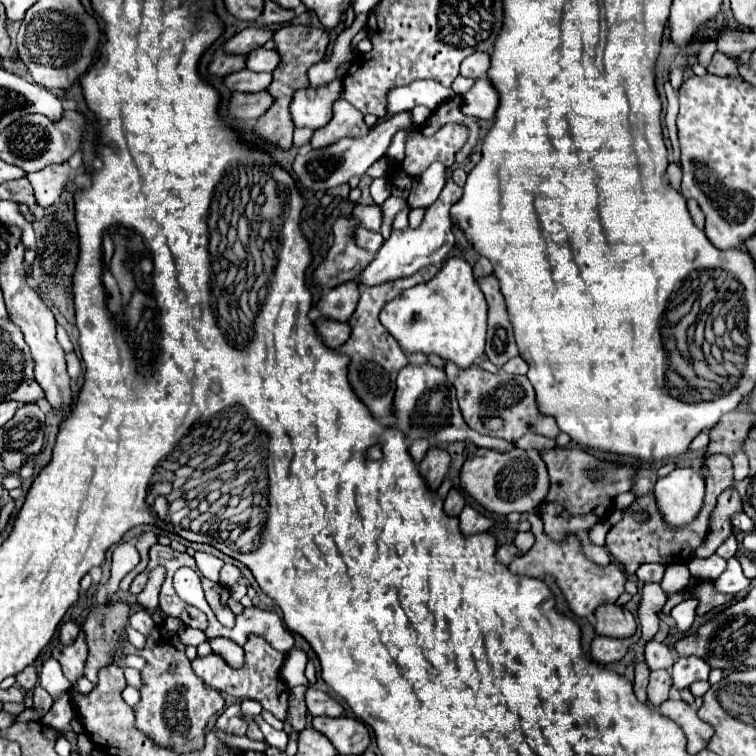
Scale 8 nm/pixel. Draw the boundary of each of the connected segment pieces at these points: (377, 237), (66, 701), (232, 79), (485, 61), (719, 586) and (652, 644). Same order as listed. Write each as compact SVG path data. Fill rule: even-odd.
M361 227L361 229L355 231L355 241L357 241L357 245L361 245L363 249L373 251L373 253L377 253L377 249L383 245L381 233L369 231L369 229L365 229L365 227Z
M63 693L59 699L55 699L53 707L45 713L43 723L51 725L53 729L59 729L61 733L65 729L71 727L71 719L75 717L75 709L73 709L73 701L69 693Z
M249 69L235 71L225 79L229 89L245 91L245 93L263 91L271 85L271 81L273 81L273 73L255 73L255 71L249 71Z
M473 53L461 63L461 75L481 79L489 69L489 55L487 53Z
M731 557L727 561L727 569L715 579L715 589L721 593L739 593L743 589L747 589L751 585L751 581L747 581L747 577L743 577L743 571L739 569L739 561L735 561L735 557Z
M649 641L645 647L645 661L647 665L655 671L655 669L671 669L675 659L671 649L665 643L657 643L657 641Z

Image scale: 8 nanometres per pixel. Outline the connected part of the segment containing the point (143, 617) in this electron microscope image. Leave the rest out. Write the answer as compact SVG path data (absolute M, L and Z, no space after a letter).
M139 609L139 611L131 613L131 617L129 617L129 625L131 625L133 629L141 631L143 635L151 633L151 629L155 627L155 623L153 623L153 619L151 619L151 615L149 615L147 609Z

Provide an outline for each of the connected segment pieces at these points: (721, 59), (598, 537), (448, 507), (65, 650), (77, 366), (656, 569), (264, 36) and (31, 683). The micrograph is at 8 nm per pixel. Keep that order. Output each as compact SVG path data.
M715 51L715 55L713 55L711 63L707 65L707 71L709 71L709 73L713 73L713 75L721 75L721 77L725 77L725 75L739 77L735 63L733 63L727 55L723 55L723 53L719 53L719 51Z
M607 521L595 525L591 529L591 541L595 541L595 545L605 545L605 535L609 529L611 529L611 525L607 525Z
M453 487L449 491L449 495L445 497L445 513L447 515L459 515L463 507L465 507L465 495L463 495L463 491L459 491L457 487Z
M81 631L79 637L71 645L57 644L53 649L53 657L61 663L63 675L69 681L77 681L83 675L85 661L87 661L87 641L85 633Z
M67 353L65 359L67 359L67 371L69 371L69 377L71 377L73 381L79 379L79 375L81 375L81 363L79 363L77 355L75 355L75 353Z
M646 563L641 565L636 571L636 576L639 580L644 580L643 583L656 582L660 583L666 567L658 563Z
M247 27L241 33L237 33L233 39L225 43L225 51L233 55L247 55L257 47L263 47L273 37L271 29L265 27Z
M29 665L29 667L25 667L15 679L17 679L17 683L19 683L23 689L33 689L33 687L37 685L37 681L39 681L39 675L37 675L37 669L35 669L33 665Z

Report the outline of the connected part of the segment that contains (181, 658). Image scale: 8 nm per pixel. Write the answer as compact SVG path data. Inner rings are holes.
M157 626L146 638L143 649L137 649L129 641L125 641L121 651L125 655L133 653L145 659L145 667L141 669L141 687L139 687L141 699L135 707L137 729L145 731L153 741L159 741L159 745L167 745L177 753L189 753L191 749L201 749L205 743L203 729L207 727L207 721L217 711L223 709L225 701L219 691L205 687L201 679L199 683L185 683L193 677L193 673L183 645L175 647L171 641L167 641L167 630L163 626ZM173 661L177 661L175 669L171 669Z

